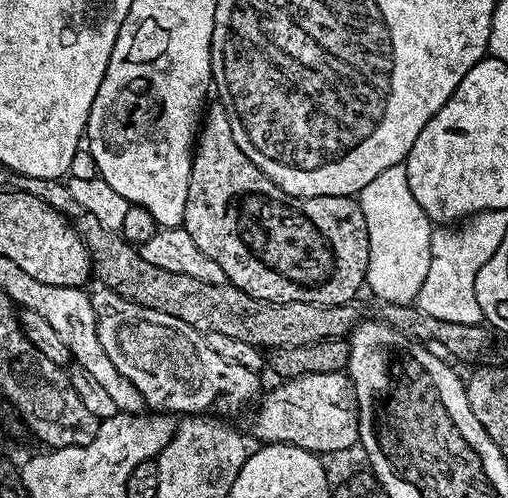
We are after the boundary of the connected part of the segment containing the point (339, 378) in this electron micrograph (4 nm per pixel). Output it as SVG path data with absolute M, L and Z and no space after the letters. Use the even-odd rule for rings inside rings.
M345 372L308 374L278 384L282 385L276 386L266 398L263 396L257 402L254 433L259 442L292 444L317 455L338 453L359 444L358 407L353 392L347 388ZM344 387L346 389L342 389Z

